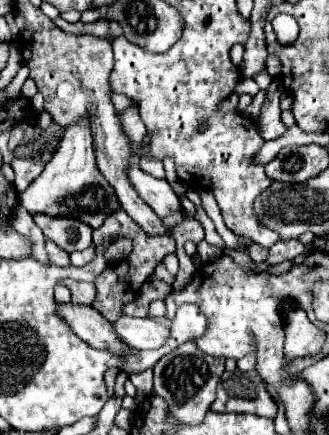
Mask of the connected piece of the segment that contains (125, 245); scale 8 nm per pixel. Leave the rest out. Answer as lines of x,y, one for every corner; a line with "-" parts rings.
118,239
107,248
105,258
108,262
117,262
126,258
131,250
132,242
129,239

